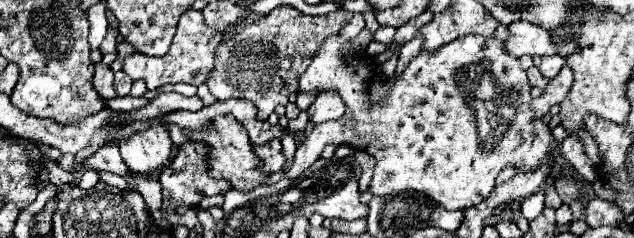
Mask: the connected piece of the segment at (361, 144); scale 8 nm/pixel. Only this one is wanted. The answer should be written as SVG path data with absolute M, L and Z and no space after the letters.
M336 33L328 37L312 57L308 69L298 77L298 87L298 91L312 95L330 89L336 91L346 105L346 113L336 121L314 127L304 145L296 149L294 163L288 169L290 179L302 175L302 171L320 159L320 153L330 143L336 147L350 145L352 149L364 151L376 159L368 193L386 197L400 191L418 191L432 197L444 209L468 209L484 201L492 191L496 175L506 165L512 165L522 173L550 167L552 175L558 175L556 157L562 157L560 145L552 137L550 127L536 117L534 109L530 107L532 85L526 77L526 71L520 67L520 59L508 55L504 41L496 39L494 35L466 35L438 47L436 51L420 51L390 85L386 79L382 79L374 59L368 57L366 51L356 55L352 41Z

